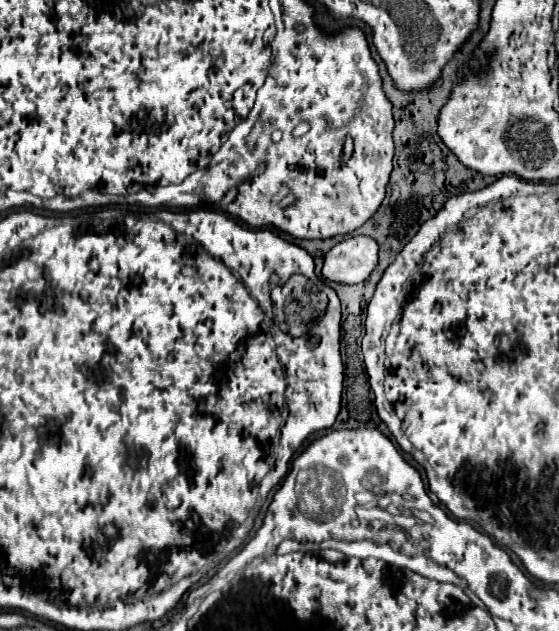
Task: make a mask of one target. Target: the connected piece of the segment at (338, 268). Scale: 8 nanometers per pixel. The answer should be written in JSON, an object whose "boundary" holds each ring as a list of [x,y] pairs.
{"boundary":[[[352,236],[324,256],[322,276],[328,282],[364,282],[378,264],[378,244],[368,236]]]}

